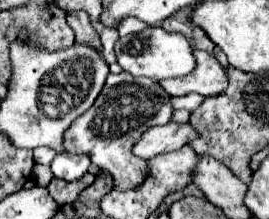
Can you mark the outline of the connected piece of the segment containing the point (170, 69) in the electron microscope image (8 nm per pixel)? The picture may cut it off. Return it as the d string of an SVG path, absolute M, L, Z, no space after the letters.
M147 26L143 32L127 34L115 42L115 54L121 68L133 76L147 76L153 80L181 78L193 72L195 56L187 38L177 32L165 32L161 26Z

